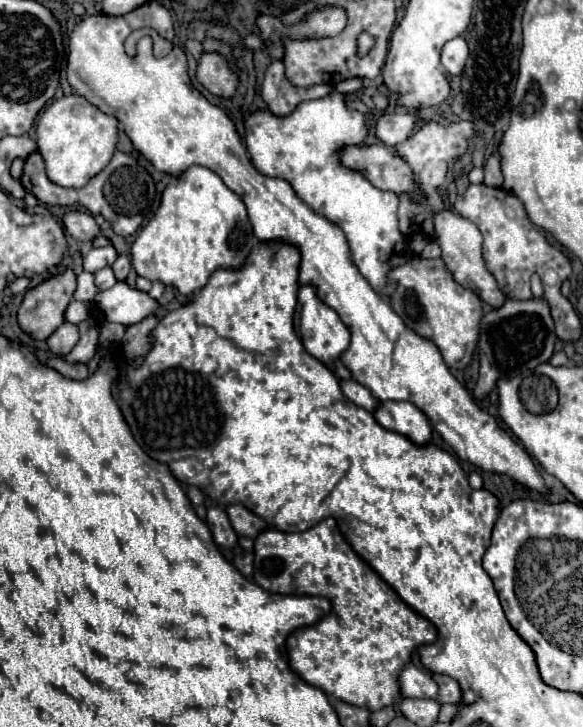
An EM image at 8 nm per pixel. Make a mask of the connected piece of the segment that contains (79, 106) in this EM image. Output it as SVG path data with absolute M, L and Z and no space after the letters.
M81 95L55 99L37 121L37 147L43 155L47 177L59 187L85 187L111 161L117 145L117 119L93 107Z

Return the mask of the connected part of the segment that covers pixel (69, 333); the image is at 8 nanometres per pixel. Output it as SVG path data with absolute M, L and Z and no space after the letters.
M63 323L49 339L47 339L47 345L51 349L51 353L59 355L59 357L65 357L71 353L71 349L77 345L79 341L79 331L75 325L71 323Z

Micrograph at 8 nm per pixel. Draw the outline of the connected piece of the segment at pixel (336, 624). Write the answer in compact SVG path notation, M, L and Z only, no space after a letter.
M331 517L313 525L309 531L295 535L281 533L275 529L263 531L255 539L253 579L269 593L321 595L333 603L333 611L325 619L293 633L293 637L287 641L287 653L291 669L301 679L349 705L379 711L397 703L401 697L399 673L411 661L411 653L421 645L431 645L437 641L437 627L423 615L417 615L409 605L405 605L399 595L357 553L353 553L353 549L343 541L337 523Z

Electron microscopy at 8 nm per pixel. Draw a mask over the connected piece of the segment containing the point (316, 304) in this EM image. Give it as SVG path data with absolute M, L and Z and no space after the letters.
M299 287L299 305L295 307L295 331L303 343L303 347L307 349L307 353L311 353L313 357L317 357L321 363L325 363L329 369L333 369L335 359L341 357L341 353L349 347L349 329L341 323L339 315L331 309L325 307L325 303L321 303L313 291L313 287Z

